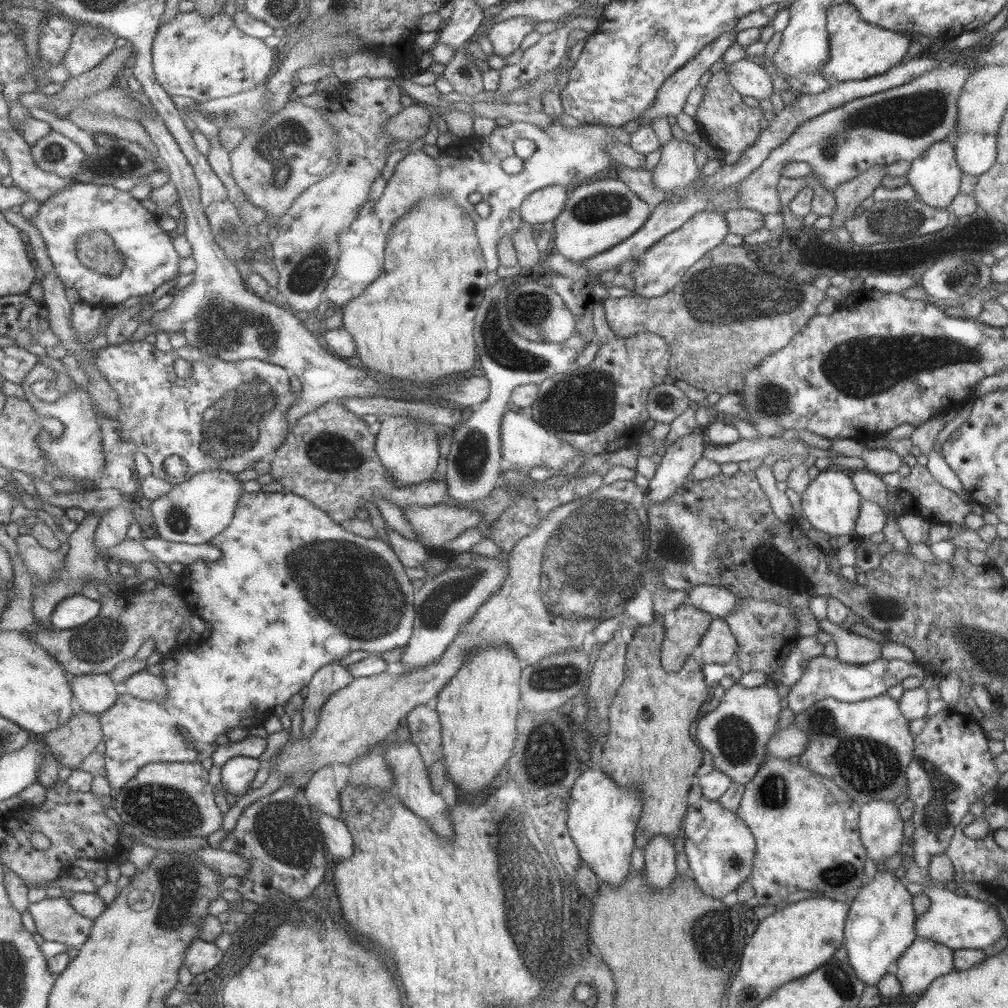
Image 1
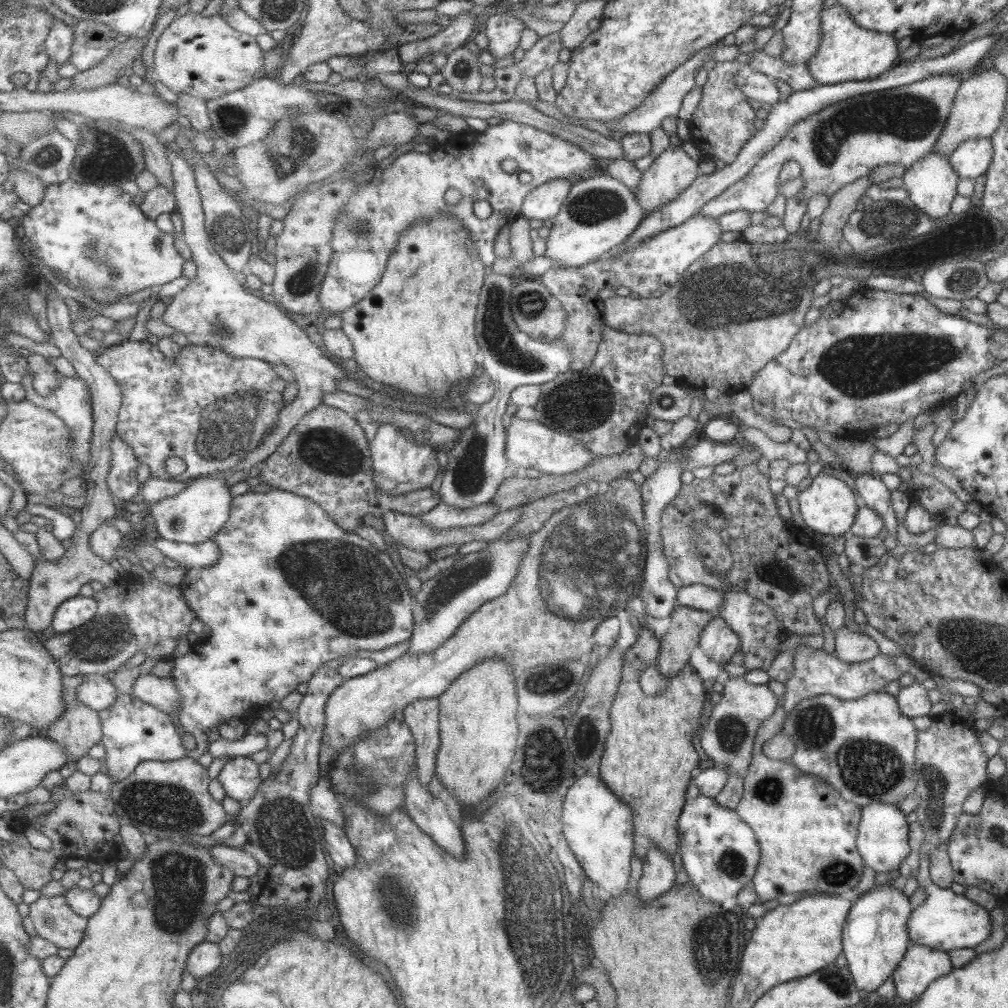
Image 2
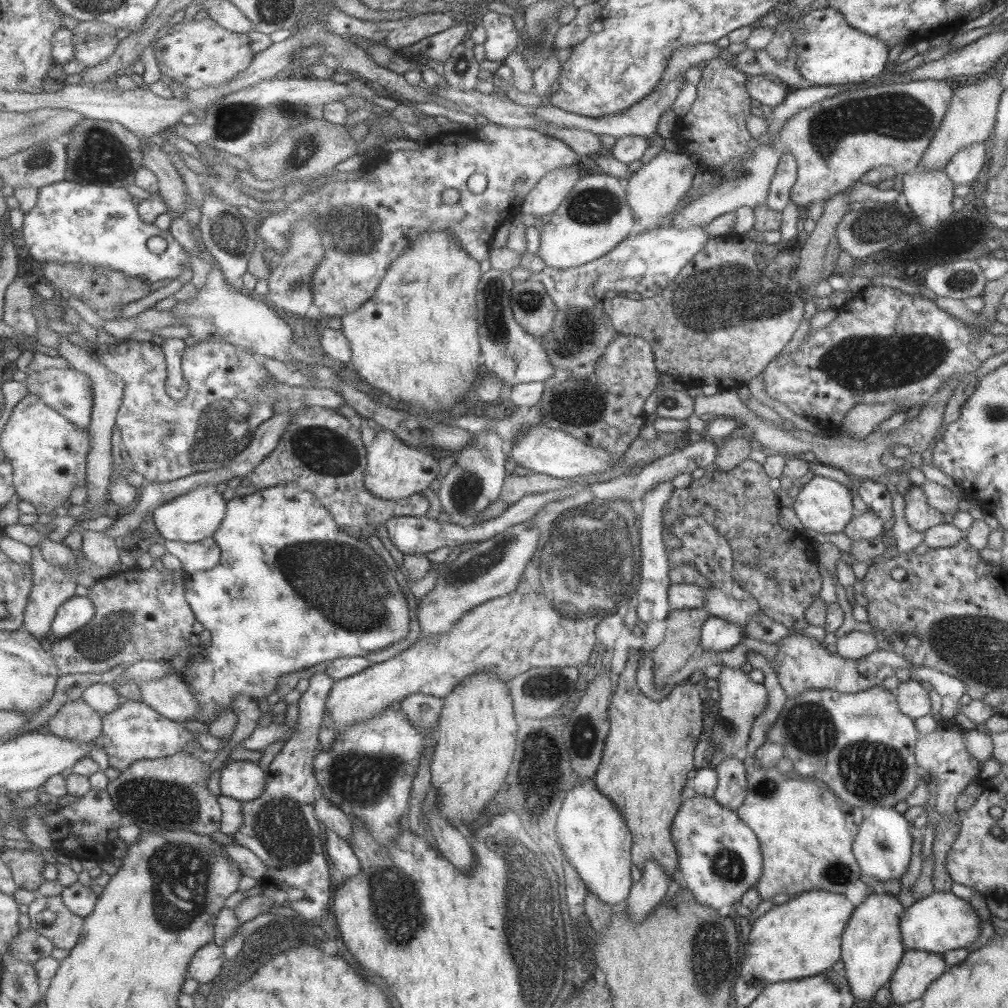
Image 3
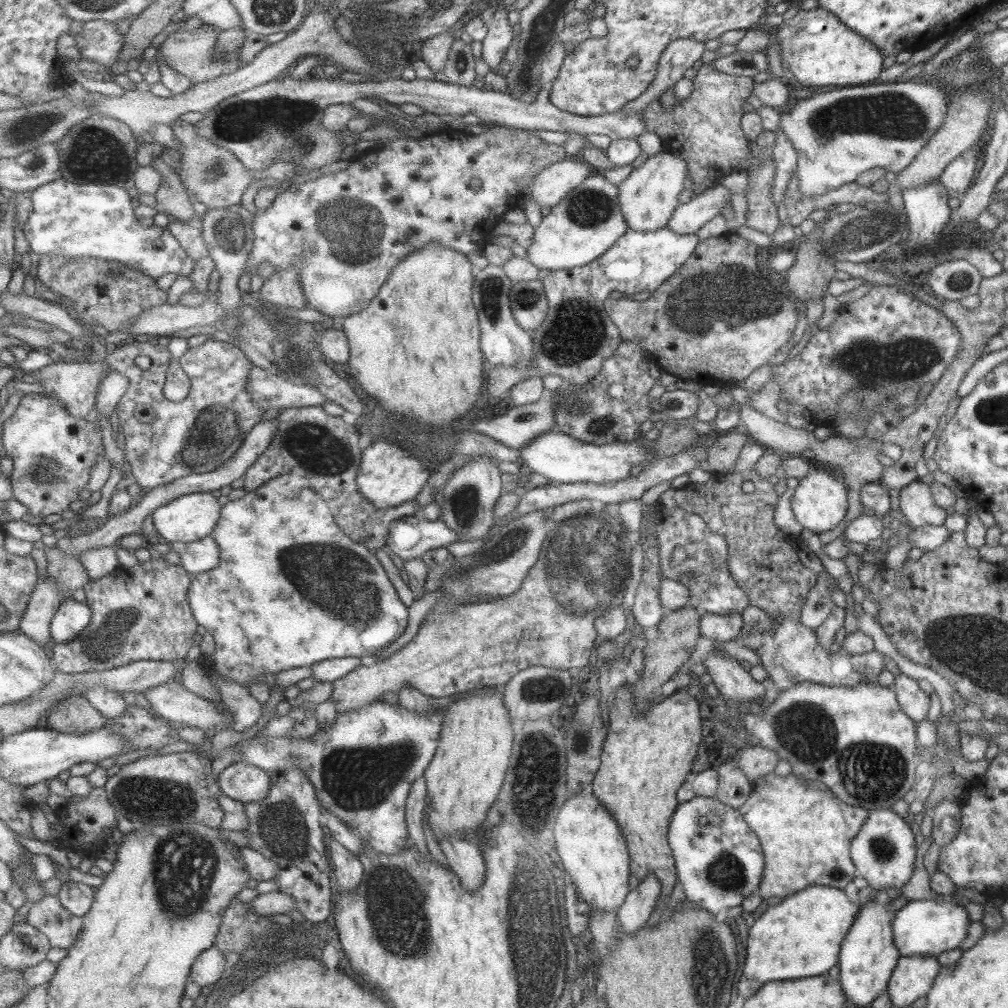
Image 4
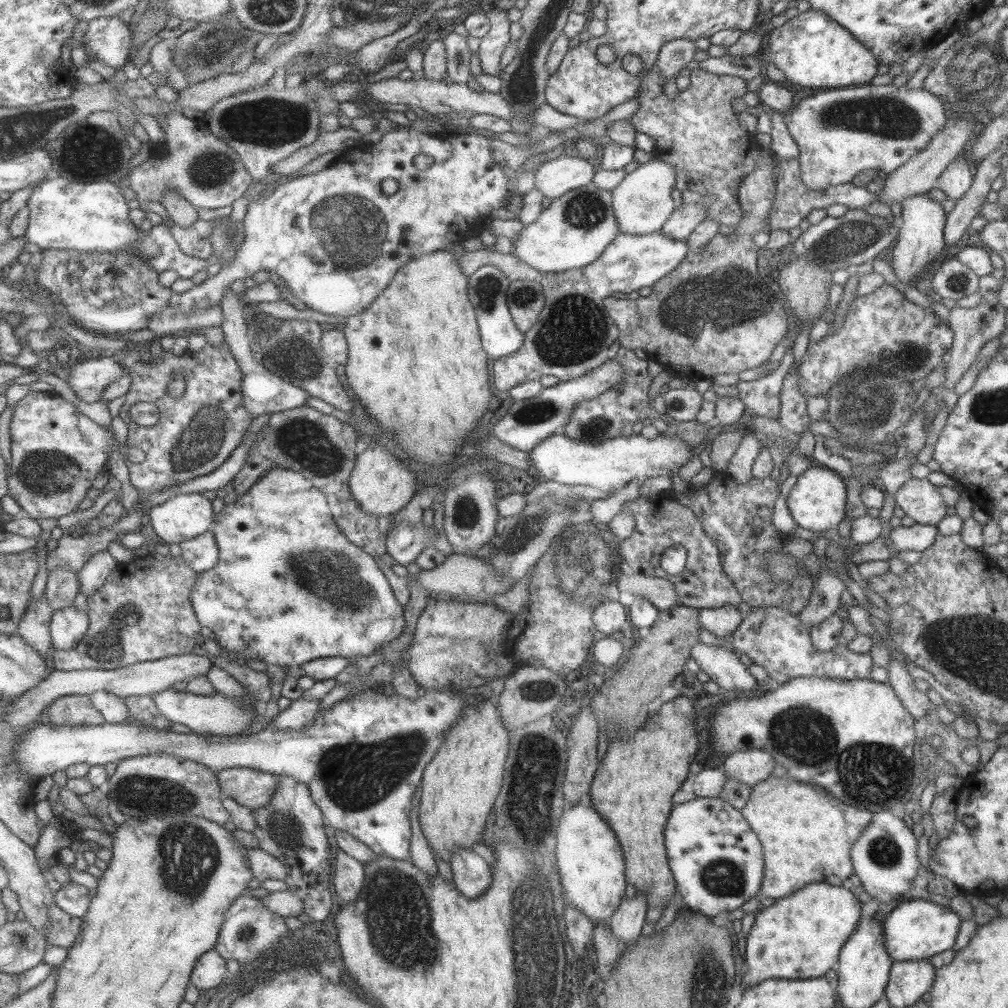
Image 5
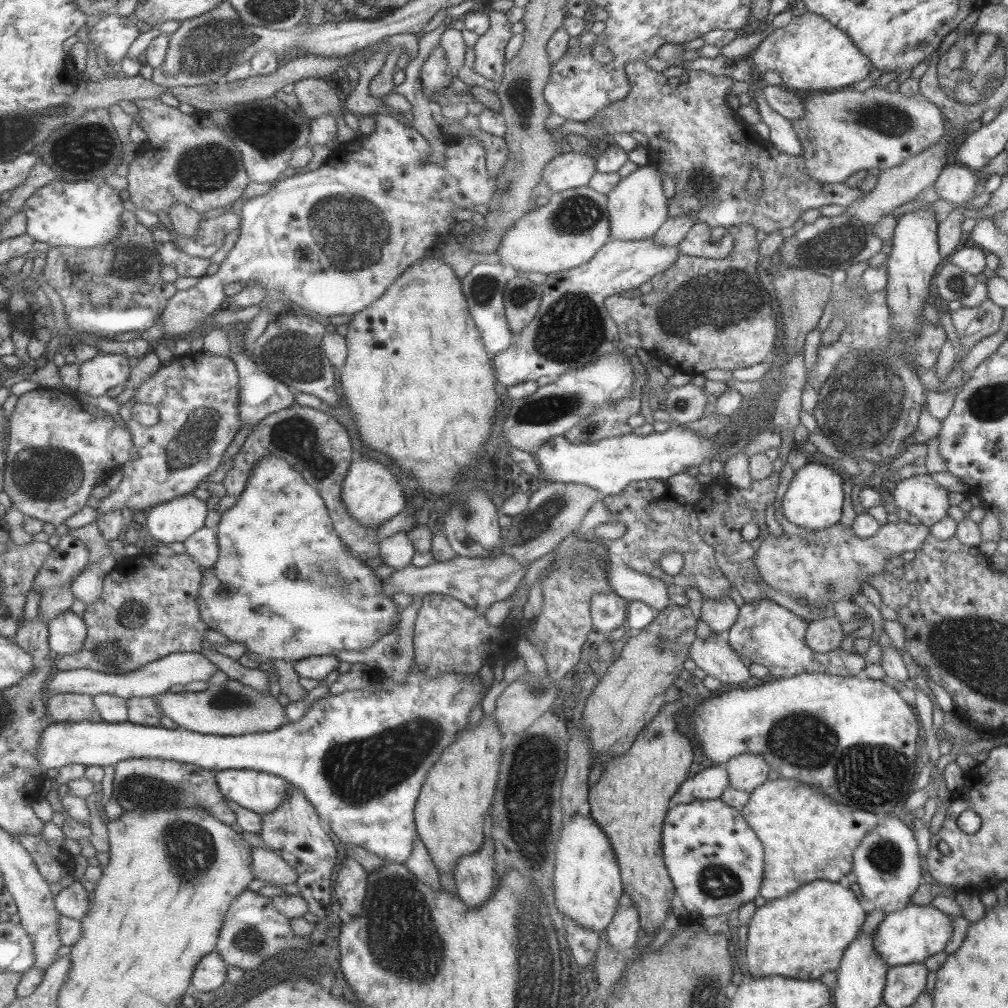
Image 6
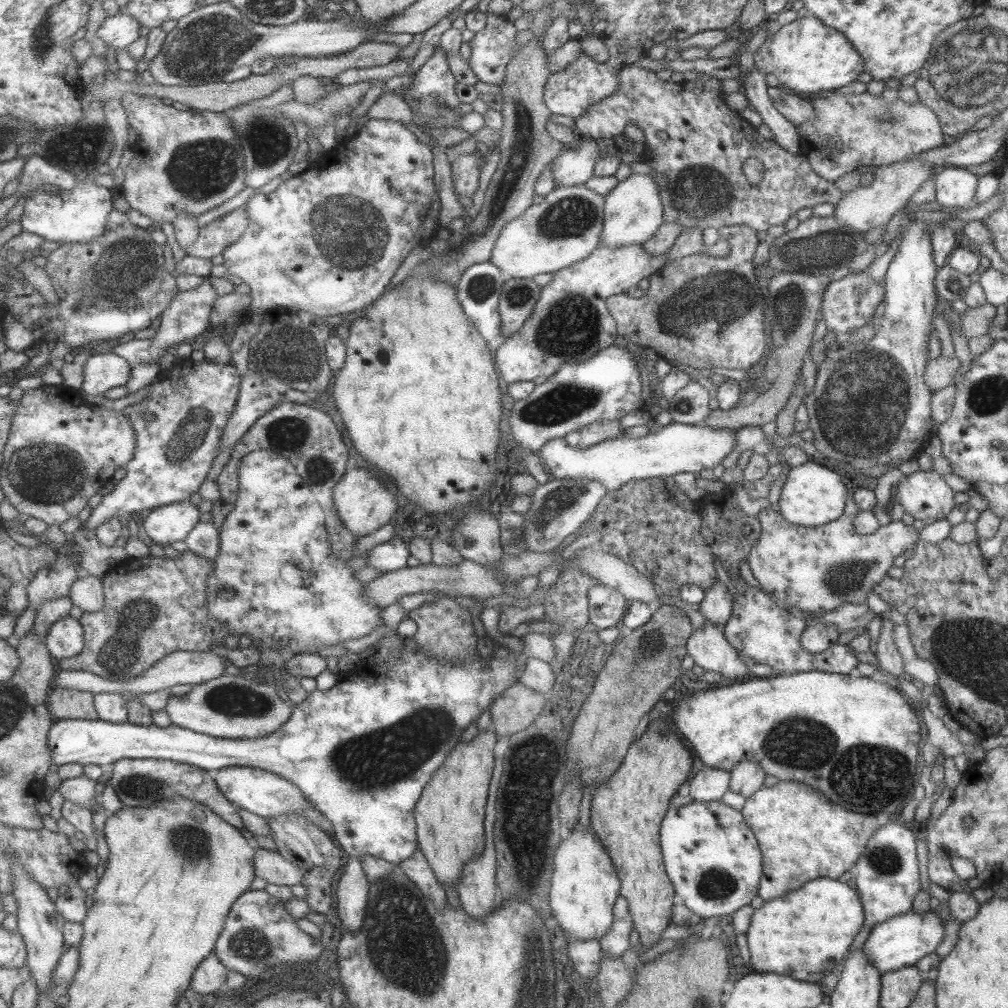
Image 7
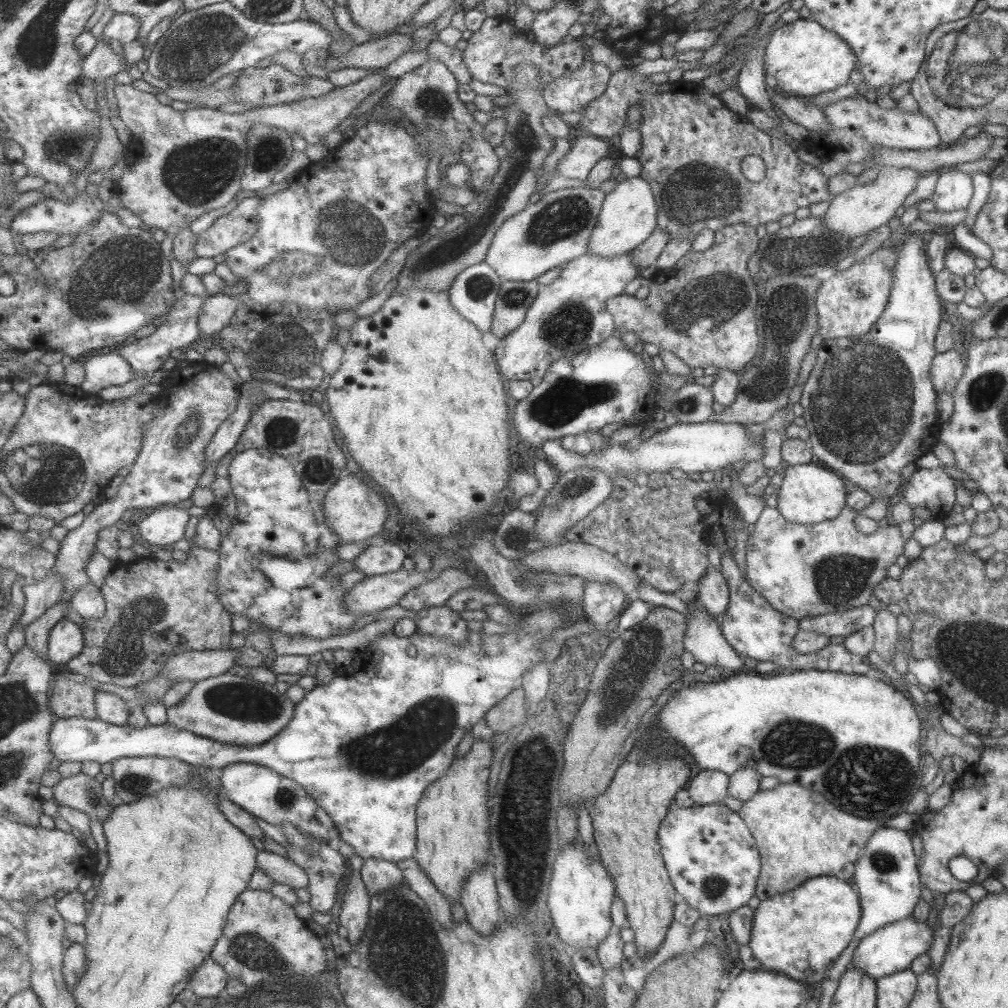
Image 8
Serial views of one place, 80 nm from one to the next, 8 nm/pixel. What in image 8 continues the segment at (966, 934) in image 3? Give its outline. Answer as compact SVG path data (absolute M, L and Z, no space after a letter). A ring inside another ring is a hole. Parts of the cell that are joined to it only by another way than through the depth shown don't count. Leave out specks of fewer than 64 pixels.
M912 916L886 924L858 940L853 949L850 966L858 968L867 977L877 981L883 976L905 970L910 962L927 950L932 939L932 929L924 922L917 922Z

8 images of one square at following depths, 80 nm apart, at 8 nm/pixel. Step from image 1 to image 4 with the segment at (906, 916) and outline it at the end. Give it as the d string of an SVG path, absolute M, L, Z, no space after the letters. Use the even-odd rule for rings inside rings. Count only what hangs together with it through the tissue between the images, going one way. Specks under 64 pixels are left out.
M875 900L867 902L855 915L847 934L843 937L838 954L839 985L845 998L855 1006L867 1006L881 992L887 983L900 957L891 932L891 923L895 914L889 904L876 905Z

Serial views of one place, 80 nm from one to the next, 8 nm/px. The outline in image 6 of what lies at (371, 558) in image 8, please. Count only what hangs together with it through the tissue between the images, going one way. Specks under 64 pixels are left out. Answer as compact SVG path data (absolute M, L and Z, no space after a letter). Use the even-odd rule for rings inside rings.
M398 532L386 538L380 546L380 558L382 562L399 570L411 565L415 548L411 538L414 532Z

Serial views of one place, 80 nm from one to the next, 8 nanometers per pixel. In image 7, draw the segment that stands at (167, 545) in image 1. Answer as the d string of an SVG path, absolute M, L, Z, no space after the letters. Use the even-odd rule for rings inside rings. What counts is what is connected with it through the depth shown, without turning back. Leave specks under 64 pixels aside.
M199 521L199 524L196 524L185 542L193 552L215 561L220 555L220 538L221 529L217 528L215 524L211 521Z

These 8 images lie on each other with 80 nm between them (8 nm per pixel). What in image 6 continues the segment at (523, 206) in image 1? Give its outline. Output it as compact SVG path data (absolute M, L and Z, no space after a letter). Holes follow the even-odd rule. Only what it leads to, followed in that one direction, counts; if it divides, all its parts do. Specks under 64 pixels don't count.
M565 148L547 164L539 182L544 182L551 193L585 186L596 172L594 159L595 152L582 153Z

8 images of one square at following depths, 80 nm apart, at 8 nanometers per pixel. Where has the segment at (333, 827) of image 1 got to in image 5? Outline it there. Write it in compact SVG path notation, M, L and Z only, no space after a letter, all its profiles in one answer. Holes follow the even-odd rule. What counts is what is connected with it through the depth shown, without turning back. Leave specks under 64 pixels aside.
M337 850L336 888L340 904L353 905L360 899L366 878L366 865L345 851Z

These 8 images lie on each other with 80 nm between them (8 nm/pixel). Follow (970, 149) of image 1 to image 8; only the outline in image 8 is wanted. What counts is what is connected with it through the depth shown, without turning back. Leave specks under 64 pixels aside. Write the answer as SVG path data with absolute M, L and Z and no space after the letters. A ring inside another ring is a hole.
M951 168L948 172L938 173L930 199L935 211L951 212L965 209L972 192L971 175Z

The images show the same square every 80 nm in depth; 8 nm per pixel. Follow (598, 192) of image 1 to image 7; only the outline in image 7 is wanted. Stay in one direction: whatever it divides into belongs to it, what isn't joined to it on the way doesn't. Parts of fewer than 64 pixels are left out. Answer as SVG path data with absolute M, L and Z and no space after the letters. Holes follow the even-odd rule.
M583 185L554 187L538 204L531 204L523 214L508 222L499 235L491 262L496 264L510 278L533 278L543 272L554 273L573 263L583 260L598 247L598 236L602 227L604 196L587 189Z

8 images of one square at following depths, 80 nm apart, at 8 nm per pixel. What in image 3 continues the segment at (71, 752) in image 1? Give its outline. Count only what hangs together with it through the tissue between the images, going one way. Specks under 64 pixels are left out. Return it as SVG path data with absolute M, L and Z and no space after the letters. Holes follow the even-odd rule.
M82 696L67 701L46 723L49 732L80 743L99 740L104 734L104 717Z

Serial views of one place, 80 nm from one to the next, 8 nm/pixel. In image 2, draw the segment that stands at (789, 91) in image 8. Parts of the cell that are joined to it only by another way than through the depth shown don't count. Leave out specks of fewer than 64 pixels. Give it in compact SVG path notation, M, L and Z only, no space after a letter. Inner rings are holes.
M841 5L823 7L818 14L821 21L819 44L805 64L816 84L839 84L848 80L876 78L898 63L897 41L887 34L870 32L855 25Z

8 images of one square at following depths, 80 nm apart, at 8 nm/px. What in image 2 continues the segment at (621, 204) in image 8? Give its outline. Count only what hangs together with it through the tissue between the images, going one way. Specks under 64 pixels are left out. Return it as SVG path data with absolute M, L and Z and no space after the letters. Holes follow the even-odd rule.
M681 145L667 147L651 162L636 184L635 197L647 215L673 200L700 173L698 163L685 154Z

